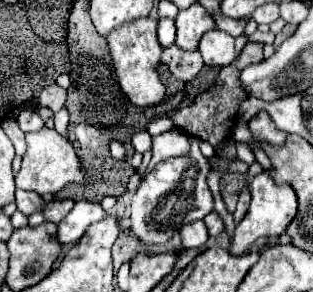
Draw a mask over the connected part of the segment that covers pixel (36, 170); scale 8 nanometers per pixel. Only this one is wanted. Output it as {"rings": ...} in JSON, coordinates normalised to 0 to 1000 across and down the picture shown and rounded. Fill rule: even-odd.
{"rings":[[[141,432],[121,452],[89,452],[83,486],[89,486],[89,514],[70,541],[64,589],[51,596],[51,644],[109,651],[121,664],[179,664],[224,623],[262,630],[275,616],[268,589],[256,582],[256,548],[230,493],[211,473],[198,473],[179,445],[160,445]]]}

